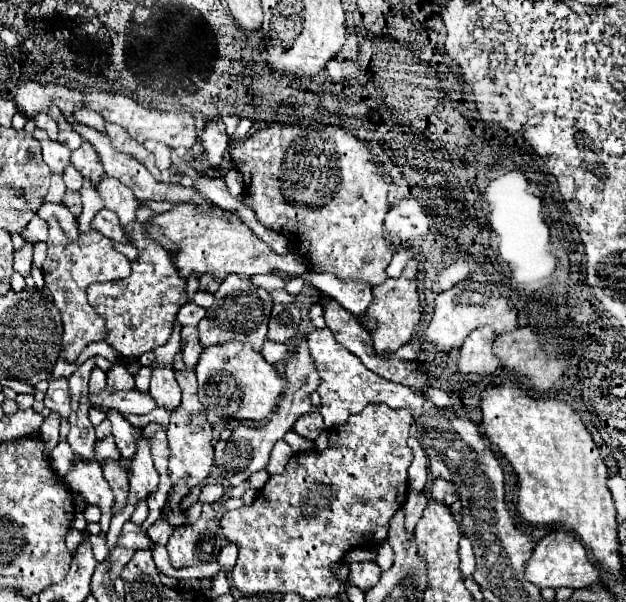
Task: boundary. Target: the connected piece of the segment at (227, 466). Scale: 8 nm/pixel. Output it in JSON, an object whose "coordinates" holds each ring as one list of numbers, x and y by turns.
{"coordinates":[[302,336,296,346,294,346,294,352,292,356,284,362,286,364,286,390,272,414,272,418,268,420,268,424,260,426,260,428,248,428,248,426,238,426,230,440,220,440,214,448,214,456,216,456,216,470,220,476,228,476,228,482,230,486,238,486,242,484,244,480,248,480,254,472,262,470,266,464,268,464,268,458,270,458,270,452,274,448,274,444,294,426,296,418,302,416,304,412,310,412,312,410,312,402,310,402,310,394,316,392,318,384,320,384,320,376,316,372,316,366,314,366,314,358,308,350,308,340,306,336]]}

